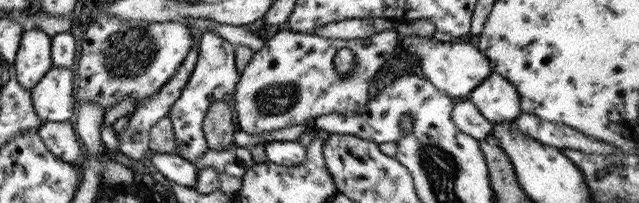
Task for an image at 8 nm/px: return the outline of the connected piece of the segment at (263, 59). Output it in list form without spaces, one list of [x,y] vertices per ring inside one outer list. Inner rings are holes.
[[[285,27],[275,30],[271,37],[265,40],[262,50],[256,52],[248,66],[241,71],[236,85],[233,98],[240,130],[250,134],[262,134],[302,125],[310,118],[358,111],[369,101],[370,83],[374,80],[374,75],[398,55],[399,41],[396,29],[382,31],[368,38],[348,40],[323,39],[316,35],[294,33]],[[344,49],[351,50],[359,58],[348,76],[340,76],[335,69],[336,55]]]

